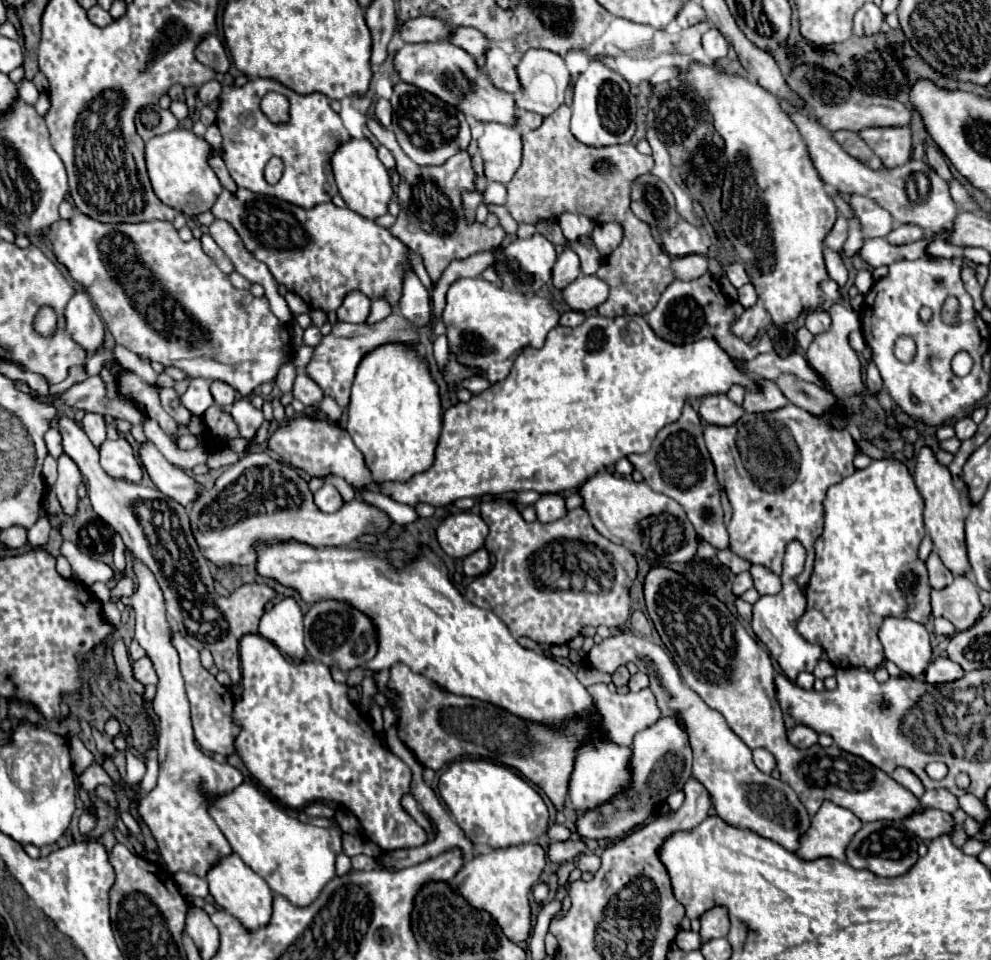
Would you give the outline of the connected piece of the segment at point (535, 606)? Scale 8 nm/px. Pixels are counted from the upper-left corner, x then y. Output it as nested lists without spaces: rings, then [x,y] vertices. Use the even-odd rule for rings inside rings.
[[[506,499],[482,501],[480,517],[490,527],[490,535],[486,539],[486,551],[496,557],[496,563],[490,571],[476,577],[464,591],[466,599],[480,609],[496,611],[496,615],[508,625],[510,633],[518,637],[530,637],[538,643],[548,645],[564,645],[574,635],[580,633],[582,625],[608,625],[620,627],[630,617],[630,597],[628,591],[636,579],[638,561],[634,553],[626,547],[614,545],[604,539],[590,523],[588,513],[578,507],[568,511],[562,519],[552,523],[526,523],[518,509]],[[562,581],[568,585],[562,587]]]

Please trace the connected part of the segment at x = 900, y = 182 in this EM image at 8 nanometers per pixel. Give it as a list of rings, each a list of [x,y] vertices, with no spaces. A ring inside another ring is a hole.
[[[792,111],[788,113],[790,119],[794,121],[794,125],[798,127],[800,135],[804,137],[806,145],[808,145],[808,153],[812,157],[812,163],[816,167],[816,171],[820,173],[822,181],[832,185],[836,191],[840,191],[842,195],[866,195],[870,199],[874,199],[880,207],[884,207],[886,211],[890,211],[890,215],[898,221],[898,223],[912,223],[912,225],[918,225],[922,227],[924,231],[930,231],[930,233],[940,233],[944,231],[946,227],[952,225],[958,209],[956,209],[956,203],[952,201],[950,193],[948,193],[948,183],[938,177],[924,161],[914,161],[910,159],[906,165],[902,167],[894,167],[894,169],[884,169],[884,171],[872,171],[868,167],[864,167],[864,163],[860,163],[858,159],[850,157],[830,135],[830,131],[826,131],[824,127],[820,127],[814,119],[808,119],[806,113],[800,113],[800,111]],[[916,171],[930,171],[928,179],[930,179],[930,195],[924,203],[912,203],[906,195],[906,181],[912,173]]]

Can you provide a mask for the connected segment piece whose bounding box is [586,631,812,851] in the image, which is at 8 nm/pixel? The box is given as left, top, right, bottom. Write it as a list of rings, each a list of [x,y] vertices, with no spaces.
[[[620,631],[610,635],[602,643],[594,645],[588,655],[588,665],[602,671],[614,673],[620,665],[636,663],[640,671],[650,677],[650,687],[654,687],[654,695],[662,715],[672,717],[676,715],[684,727],[688,727],[690,745],[694,751],[694,767],[692,775],[704,783],[708,793],[712,795],[716,813],[734,827],[756,831],[762,837],[768,837],[780,843],[788,851],[796,851],[800,847],[800,837],[806,833],[810,825],[810,815],[806,813],[804,805],[800,803],[798,795],[790,785],[772,775],[762,773],[754,761],[752,751],[744,745],[744,741],[732,733],[728,723],[718,711],[712,711],[682,679],[674,659],[650,639],[636,635],[632,631]]]

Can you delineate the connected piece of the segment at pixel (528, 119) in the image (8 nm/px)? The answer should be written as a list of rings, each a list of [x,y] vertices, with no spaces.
[[[524,109],[516,111],[516,127],[518,129],[536,129],[540,123],[542,123],[542,117],[536,113],[524,111]]]

